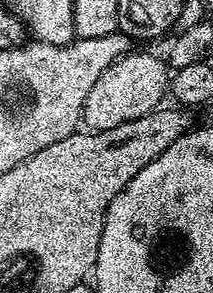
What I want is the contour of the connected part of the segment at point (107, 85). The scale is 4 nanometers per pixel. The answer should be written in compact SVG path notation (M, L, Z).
M138 51L126 53L103 72L101 79L93 83L89 95L85 95L82 124L96 133L121 127L121 123L141 119L141 115L149 115L160 108L164 104L163 96L166 98L168 93L169 66L162 56L154 57L151 53Z

